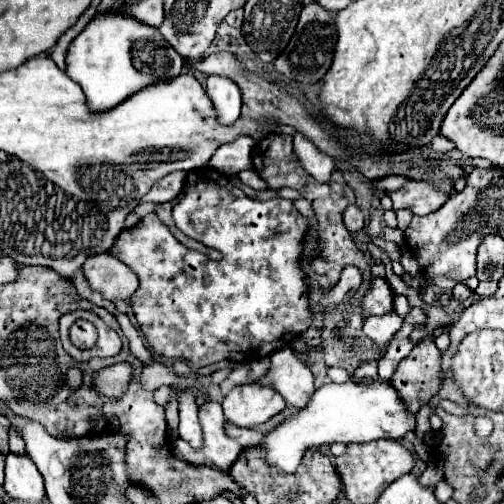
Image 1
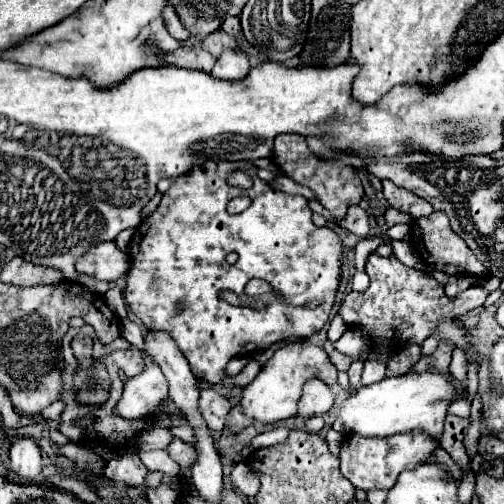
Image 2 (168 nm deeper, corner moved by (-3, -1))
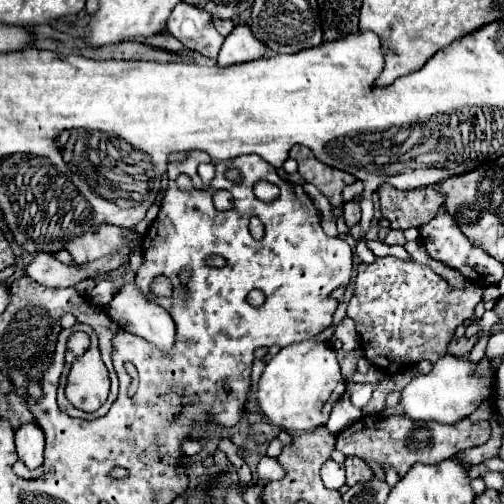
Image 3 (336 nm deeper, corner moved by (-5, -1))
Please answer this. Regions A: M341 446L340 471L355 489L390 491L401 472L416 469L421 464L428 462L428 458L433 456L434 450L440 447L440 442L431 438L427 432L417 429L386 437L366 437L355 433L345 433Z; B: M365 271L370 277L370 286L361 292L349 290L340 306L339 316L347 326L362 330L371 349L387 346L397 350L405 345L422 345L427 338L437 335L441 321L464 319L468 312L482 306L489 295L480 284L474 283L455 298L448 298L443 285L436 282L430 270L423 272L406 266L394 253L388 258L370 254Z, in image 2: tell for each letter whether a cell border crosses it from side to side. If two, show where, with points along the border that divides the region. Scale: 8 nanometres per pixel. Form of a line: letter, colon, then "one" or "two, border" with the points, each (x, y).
A: one
B: one

